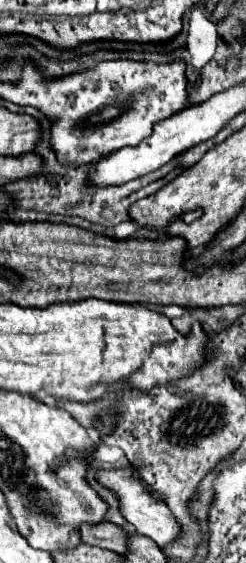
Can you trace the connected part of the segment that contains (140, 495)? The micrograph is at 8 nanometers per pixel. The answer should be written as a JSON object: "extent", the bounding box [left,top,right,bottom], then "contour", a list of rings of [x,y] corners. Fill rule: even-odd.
{"extent":[98,469,182,547],"contour":[[[118,469],[118,471],[98,471],[98,481],[102,485],[106,485],[108,489],[112,489],[118,497],[120,497],[120,509],[122,515],[126,517],[128,523],[132,523],[136,527],[136,531],[144,537],[150,537],[152,541],[156,541],[160,547],[170,545],[172,541],[176,541],[182,533],[182,525],[176,521],[174,513],[168,509],[168,505],[164,505],[162,501],[154,499],[150,493],[146,493],[138,481],[138,473],[128,471],[128,469]]]}

